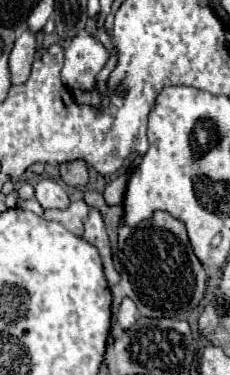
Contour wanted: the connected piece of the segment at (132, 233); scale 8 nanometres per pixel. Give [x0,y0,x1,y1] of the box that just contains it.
[112,212,208,318]

